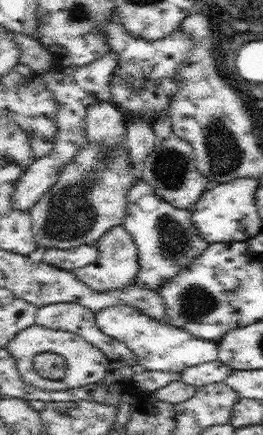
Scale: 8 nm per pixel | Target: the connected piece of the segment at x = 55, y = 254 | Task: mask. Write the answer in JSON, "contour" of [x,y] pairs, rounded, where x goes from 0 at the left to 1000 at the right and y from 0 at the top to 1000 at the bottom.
{"contour":[[[304,563],[304,568],[175,572],[163,600],[217,609],[228,618],[285,625],[293,618],[365,605],[380,595],[376,566]]]}

